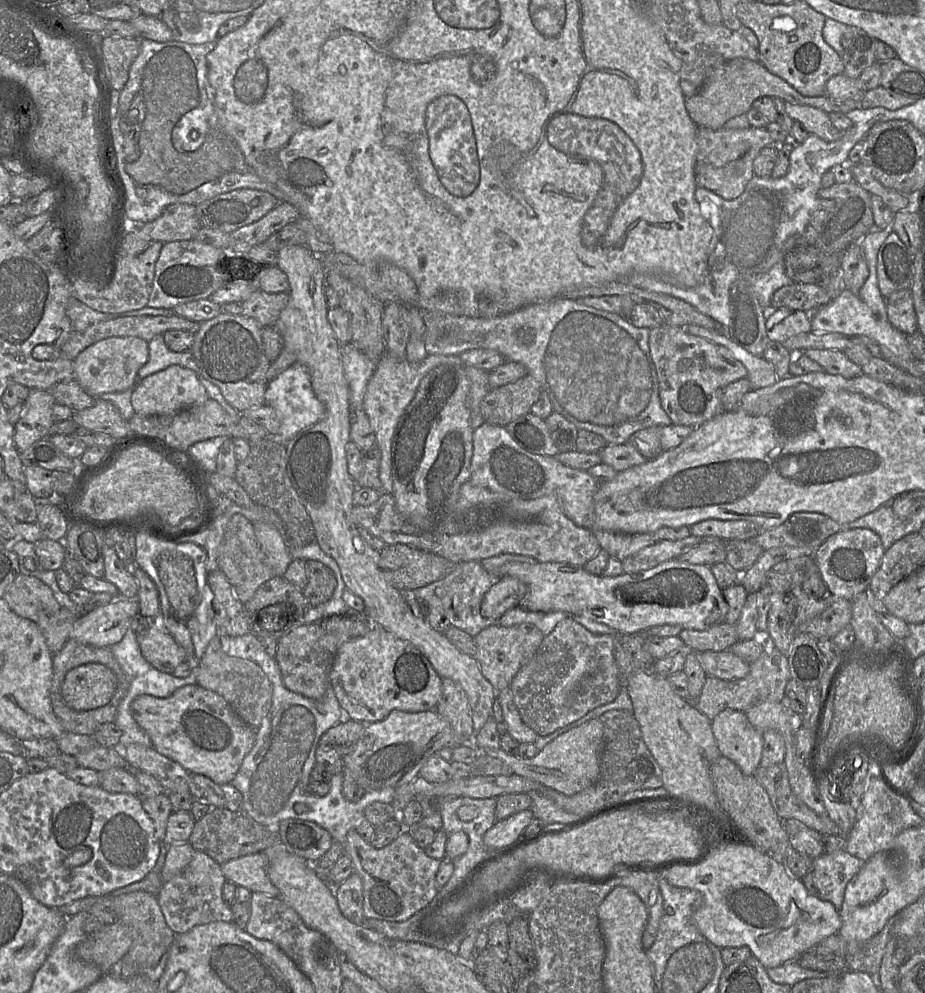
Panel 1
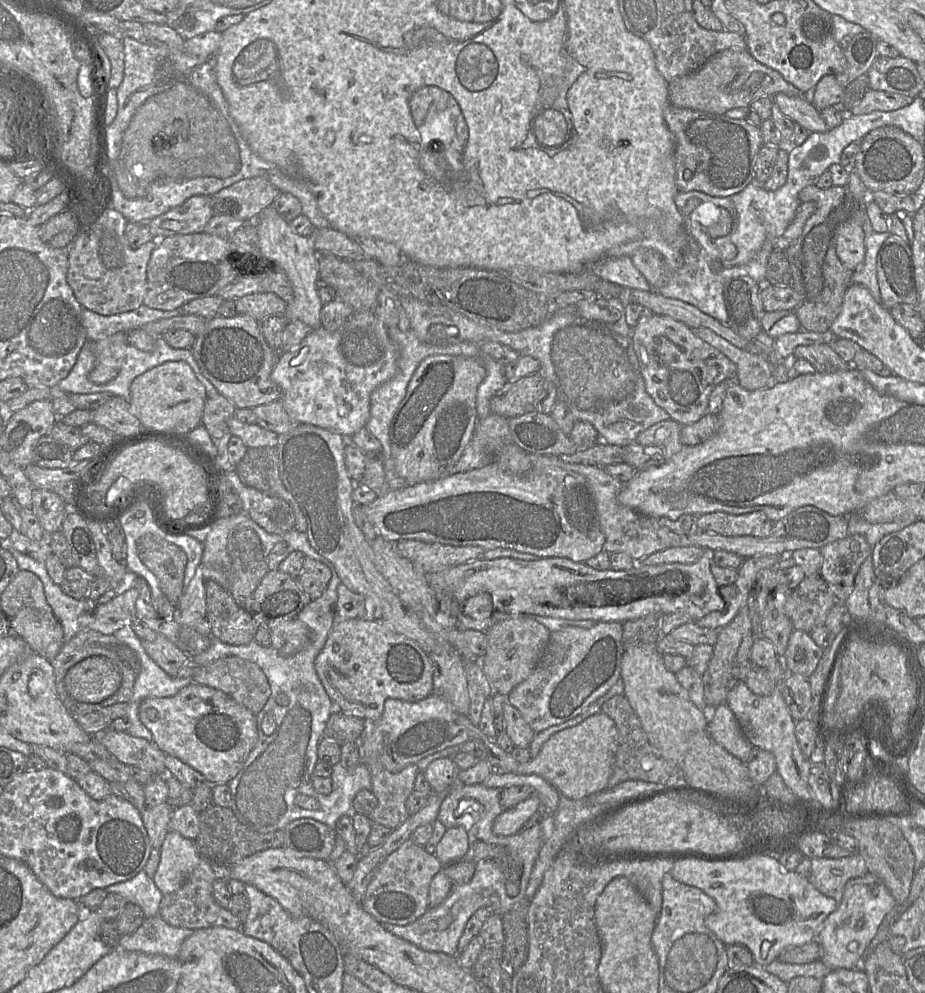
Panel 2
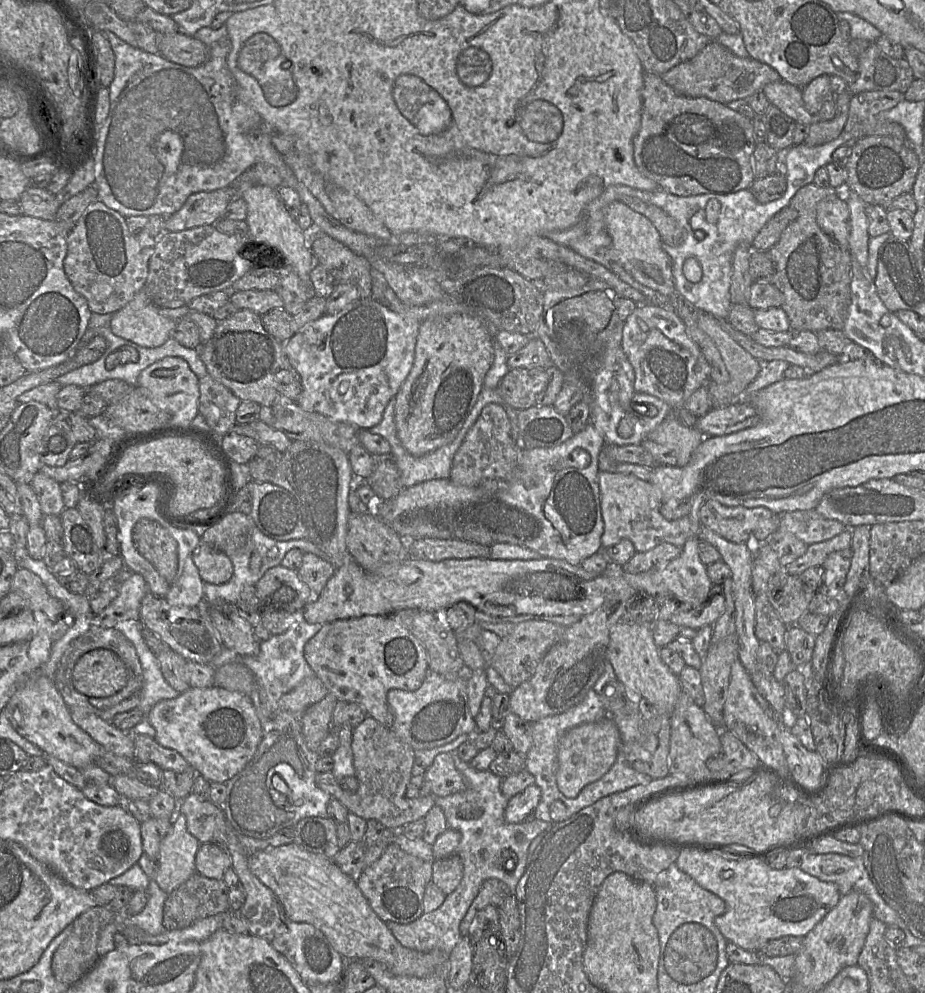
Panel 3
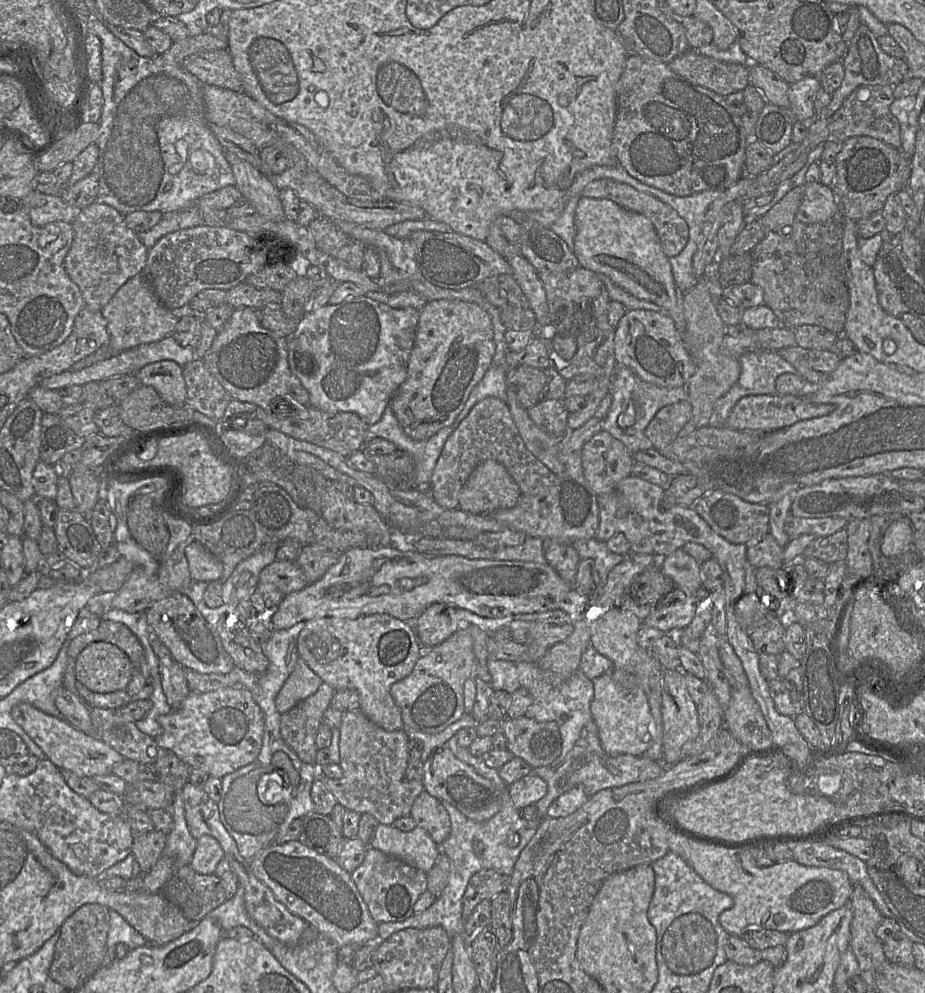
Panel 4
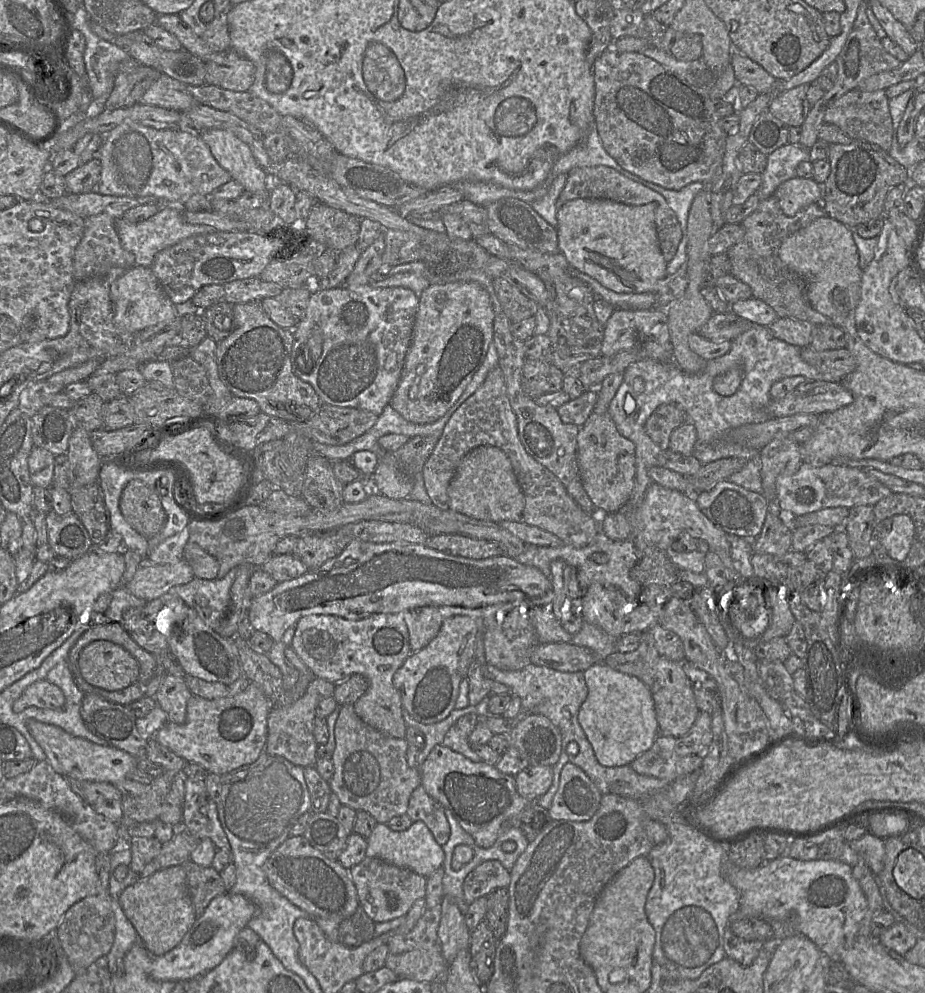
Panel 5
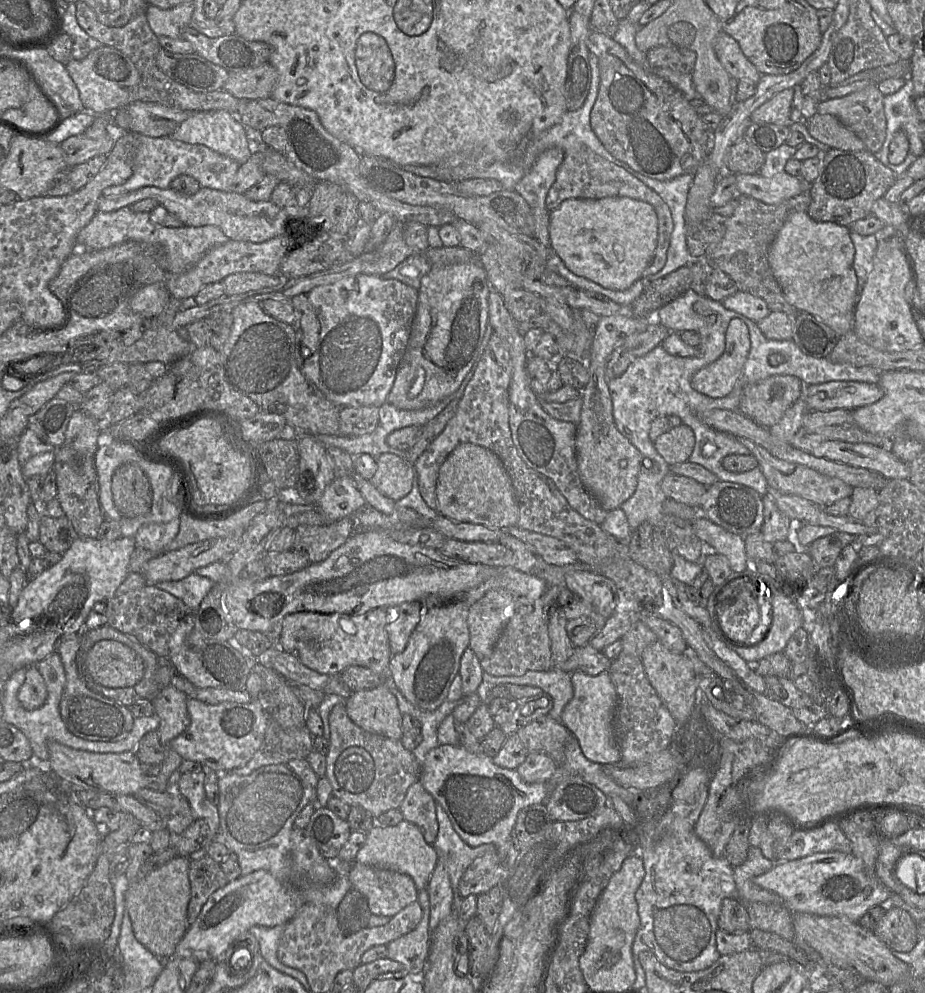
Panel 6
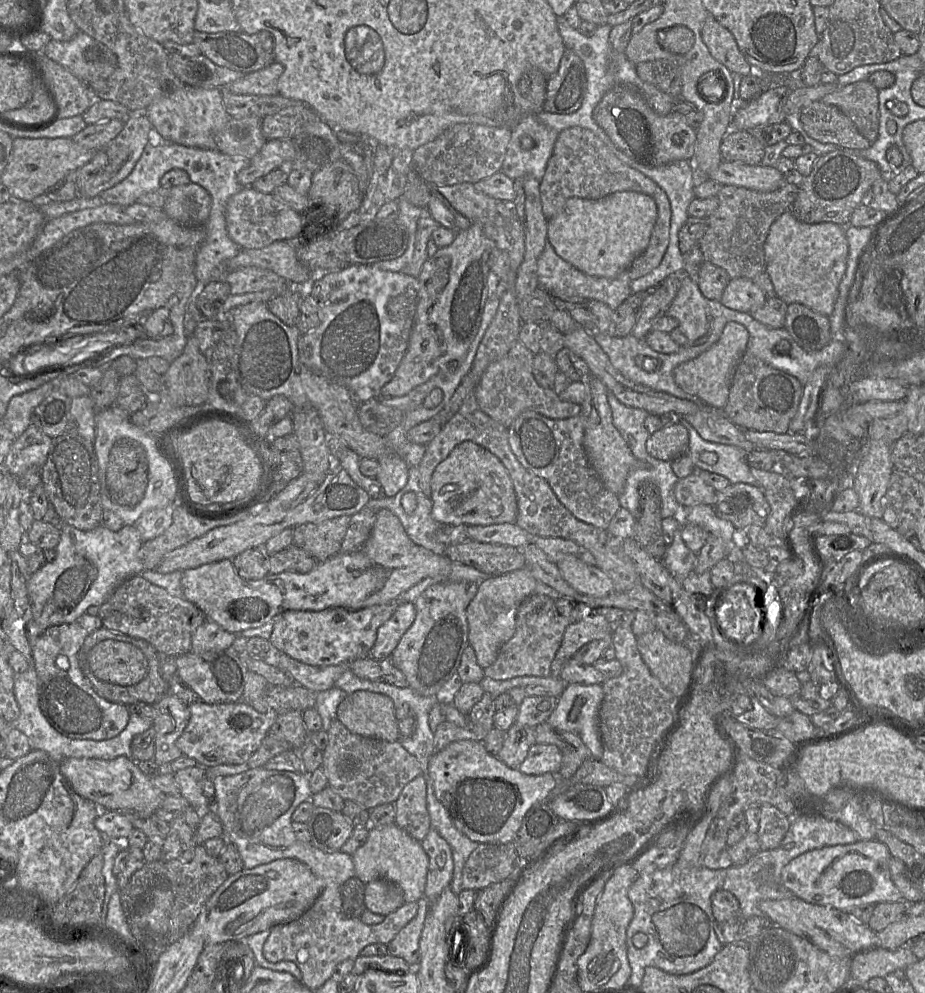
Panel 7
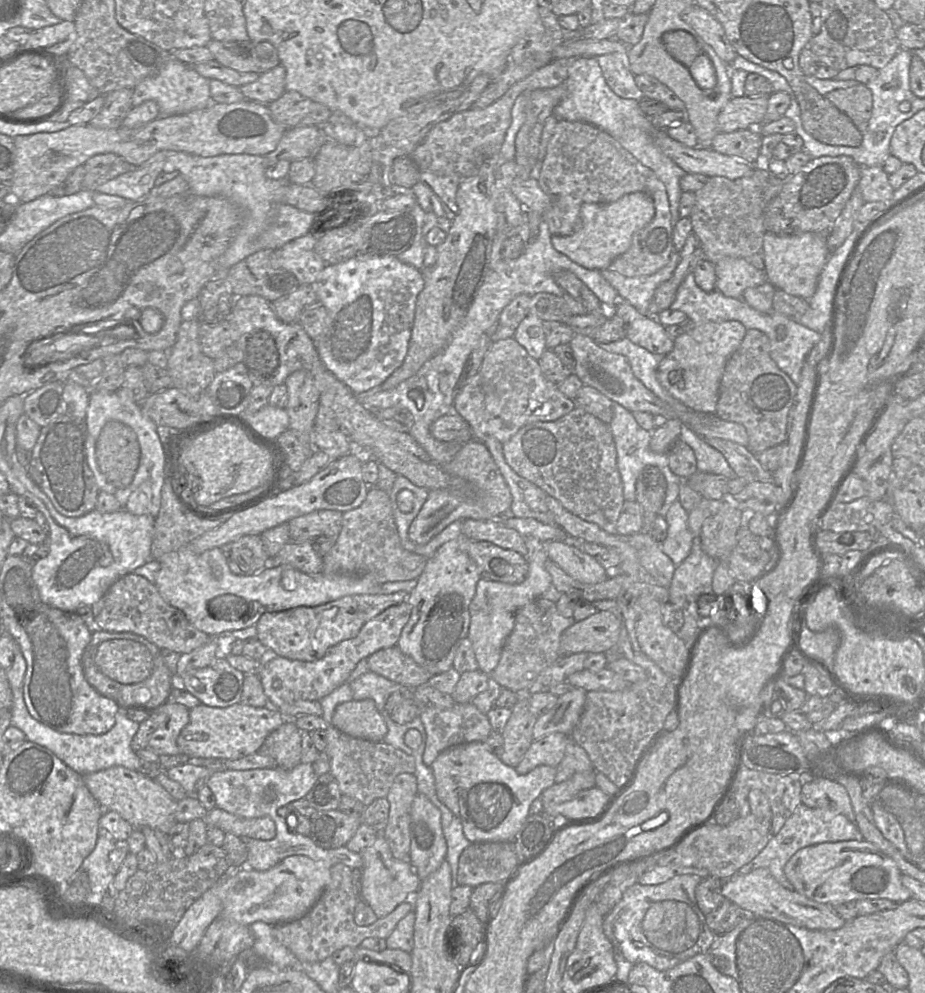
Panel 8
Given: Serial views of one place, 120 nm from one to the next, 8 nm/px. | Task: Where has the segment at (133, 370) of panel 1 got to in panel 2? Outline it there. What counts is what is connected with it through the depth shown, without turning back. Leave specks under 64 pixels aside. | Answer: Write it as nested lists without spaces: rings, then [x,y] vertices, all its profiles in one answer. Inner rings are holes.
[[[117,332],[95,341],[96,365],[89,375],[91,382],[106,384],[117,377],[128,345],[127,332]]]

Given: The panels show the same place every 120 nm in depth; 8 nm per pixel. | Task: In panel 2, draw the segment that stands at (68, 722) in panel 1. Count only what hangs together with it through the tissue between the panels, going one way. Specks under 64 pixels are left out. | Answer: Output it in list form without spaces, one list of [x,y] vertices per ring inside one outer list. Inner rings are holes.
[[[61,678],[62,695],[59,698],[79,726],[91,736],[100,736],[117,718],[126,717],[128,703],[102,706],[100,703],[82,703],[74,700],[66,691]]]

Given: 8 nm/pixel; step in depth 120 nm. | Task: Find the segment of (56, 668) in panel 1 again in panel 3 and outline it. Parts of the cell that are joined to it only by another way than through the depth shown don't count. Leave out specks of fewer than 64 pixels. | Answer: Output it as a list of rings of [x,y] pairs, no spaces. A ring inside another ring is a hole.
[[[91,625],[87,632],[72,640],[60,660],[54,678],[63,678],[63,671],[66,670],[66,666],[68,666],[69,678],[70,671],[72,676],[74,666],[83,654],[91,650],[100,648],[109,649],[115,652],[123,661],[128,670],[128,681],[126,686],[121,691],[109,697],[89,697],[89,703],[92,706],[98,709],[108,709],[113,706],[116,706],[117,704],[121,703],[130,696],[138,694],[143,686],[142,666],[140,663],[140,659],[137,655],[136,649],[132,642],[120,630],[116,629],[116,627],[102,628],[100,626]]]

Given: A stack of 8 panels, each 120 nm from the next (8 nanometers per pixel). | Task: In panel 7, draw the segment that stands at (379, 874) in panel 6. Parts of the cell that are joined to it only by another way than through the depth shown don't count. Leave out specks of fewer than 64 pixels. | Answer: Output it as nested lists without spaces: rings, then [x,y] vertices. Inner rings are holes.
[[[376,879],[365,884],[364,903],[367,910],[383,916],[405,904],[402,889],[384,879]]]

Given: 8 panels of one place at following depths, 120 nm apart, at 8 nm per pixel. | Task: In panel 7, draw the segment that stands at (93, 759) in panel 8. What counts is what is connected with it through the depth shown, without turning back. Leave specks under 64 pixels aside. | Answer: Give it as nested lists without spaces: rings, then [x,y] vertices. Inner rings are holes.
[[[33,663],[22,673],[14,673],[14,695],[19,706],[19,717],[9,722],[12,728],[24,733],[32,749],[47,752],[54,760],[61,762],[66,758],[98,758],[112,760],[119,756],[132,758],[132,739],[153,725],[153,720],[130,714],[125,729],[117,736],[107,740],[72,739],[59,733],[45,718],[39,705],[39,685],[36,669]]]

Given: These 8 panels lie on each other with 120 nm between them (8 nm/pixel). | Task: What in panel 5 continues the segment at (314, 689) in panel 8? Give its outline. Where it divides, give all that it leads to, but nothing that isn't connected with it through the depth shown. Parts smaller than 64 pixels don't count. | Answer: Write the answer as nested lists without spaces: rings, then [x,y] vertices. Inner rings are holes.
[[[422,606],[403,614],[409,631],[409,643],[412,653],[427,646],[439,633],[443,620],[439,607]]]

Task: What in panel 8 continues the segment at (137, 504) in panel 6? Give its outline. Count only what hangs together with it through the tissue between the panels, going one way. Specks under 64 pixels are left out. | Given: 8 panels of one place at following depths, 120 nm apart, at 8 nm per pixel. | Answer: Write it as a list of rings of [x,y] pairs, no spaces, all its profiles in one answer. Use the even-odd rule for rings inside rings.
[[[107,422],[96,440],[96,460],[100,471],[113,486],[128,487],[140,462],[137,434],[123,422]]]

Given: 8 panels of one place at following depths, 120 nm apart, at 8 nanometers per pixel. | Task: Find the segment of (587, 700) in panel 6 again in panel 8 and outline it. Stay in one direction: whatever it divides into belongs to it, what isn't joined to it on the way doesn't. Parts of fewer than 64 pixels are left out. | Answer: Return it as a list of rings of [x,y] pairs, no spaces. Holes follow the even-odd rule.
[[[577,688],[558,697],[551,710],[537,717],[533,727],[533,740],[555,732],[570,736],[579,721],[585,699],[586,691]]]

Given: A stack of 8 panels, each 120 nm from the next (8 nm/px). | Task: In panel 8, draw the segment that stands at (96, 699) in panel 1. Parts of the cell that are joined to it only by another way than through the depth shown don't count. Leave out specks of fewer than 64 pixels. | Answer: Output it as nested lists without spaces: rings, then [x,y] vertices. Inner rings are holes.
[[[110,639],[95,648],[94,661],[103,674],[121,684],[136,684],[153,670],[152,655],[143,644],[128,639]]]

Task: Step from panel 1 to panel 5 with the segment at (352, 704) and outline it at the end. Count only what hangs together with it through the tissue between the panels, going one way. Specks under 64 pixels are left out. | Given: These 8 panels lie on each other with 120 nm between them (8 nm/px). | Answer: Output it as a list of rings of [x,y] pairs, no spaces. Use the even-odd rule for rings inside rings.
[[[376,613],[360,620],[334,615],[308,615],[299,619],[290,647],[315,677],[333,684],[353,674],[369,680],[369,688],[354,703],[356,714],[368,725],[394,738],[406,737],[402,698],[393,684],[395,672],[412,653],[409,631],[402,614]]]

